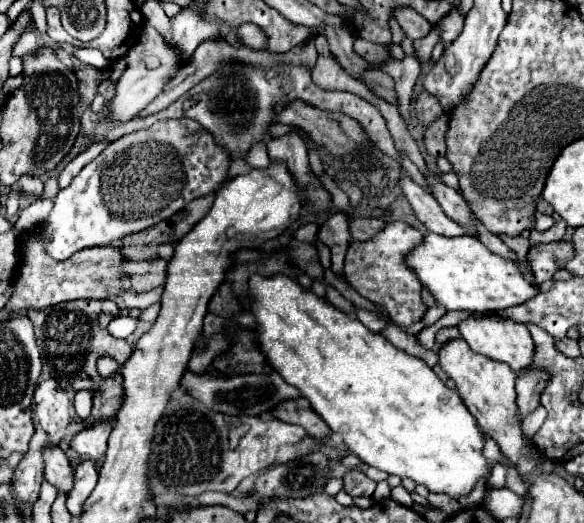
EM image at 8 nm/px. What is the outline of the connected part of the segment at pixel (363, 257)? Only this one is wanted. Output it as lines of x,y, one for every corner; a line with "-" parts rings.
404,222
388,224
382,234
376,234
372,242
352,242
348,246
346,264
344,264
344,276
348,284
366,300
380,304
388,310
390,318
396,324
408,326
412,322
420,322
424,314
428,312
428,306
422,302
422,284
418,276
410,270
406,264
406,256
410,250
414,250
418,244
422,244
424,232
414,230

